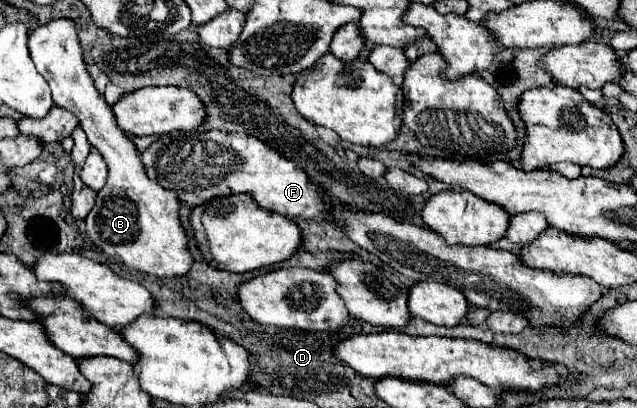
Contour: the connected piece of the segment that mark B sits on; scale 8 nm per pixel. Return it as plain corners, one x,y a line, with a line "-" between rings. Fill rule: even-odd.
53,19
39,25
29,35
29,51
37,71
47,79
55,105
67,107
79,117
81,129
87,133
89,143
103,155
109,177
105,187
97,193
95,207
85,219
87,235
107,255
119,257
127,267
155,275
155,277
181,277
193,267
193,255
187,247
187,233
179,219
179,199
175,191
151,181
145,173
141,153
133,141
119,129
111,105
95,89
87,71
81,41
71,19

